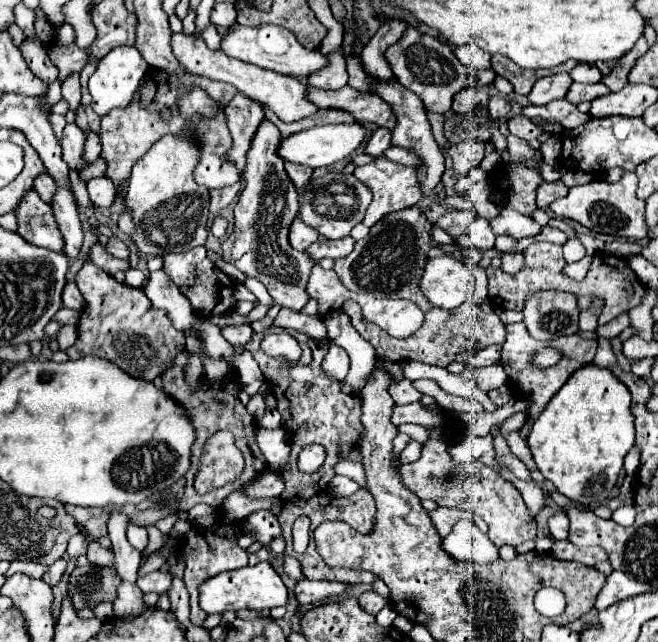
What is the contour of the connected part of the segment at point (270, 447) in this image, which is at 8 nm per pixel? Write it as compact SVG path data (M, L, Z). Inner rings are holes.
M257 424L255 432L257 444L267 465L277 473L285 471L291 450L288 433L282 427L265 430L260 424Z

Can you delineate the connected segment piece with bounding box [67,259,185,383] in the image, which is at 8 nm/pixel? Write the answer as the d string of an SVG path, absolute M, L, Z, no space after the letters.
M85 259L81 271L75 277L75 283L83 293L87 307L79 317L79 337L75 345L67 349L69 359L75 361L93 355L115 363L131 377L153 383L155 377L163 375L173 365L177 351L185 349L185 335L171 325L171 319L163 309L155 309L151 305L143 289L133 289L125 283L117 283L89 259Z

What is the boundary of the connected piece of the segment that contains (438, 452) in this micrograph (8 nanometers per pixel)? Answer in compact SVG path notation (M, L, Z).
M415 401L409 405L393 405L391 421L395 425L419 423L425 427L433 427L431 439L423 445L423 457L419 461L411 463L411 467L401 469L403 483L419 499L433 499L441 507L455 507L455 509L471 511L471 513L479 515L489 525L489 539L497 547L501 547L505 543L515 547L515 545L535 537L535 521L533 521L531 513L527 511L523 497L519 495L519 491L511 483L501 479L495 471L491 471L485 465L477 465L477 463L457 465L451 461L447 447L449 447L449 441L453 441L459 435L455 417L447 415L447 427L445 427L445 415L443 413L433 415L431 411L423 409L423 405L419 401Z

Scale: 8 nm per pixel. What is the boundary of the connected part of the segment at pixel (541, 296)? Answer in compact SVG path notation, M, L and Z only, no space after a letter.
M547 289L527 295L523 323L537 341L553 341L579 331L579 307L573 293Z

